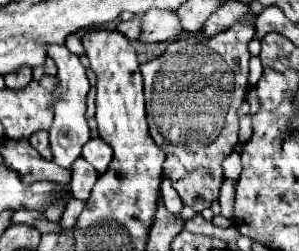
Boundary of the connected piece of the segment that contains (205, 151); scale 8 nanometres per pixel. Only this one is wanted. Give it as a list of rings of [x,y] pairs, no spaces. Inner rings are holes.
[[[248,19],[248,21],[234,23],[230,29],[210,39],[204,39],[202,35],[192,35],[192,37],[170,41],[168,49],[160,57],[140,65],[140,71],[144,77],[146,115],[148,115],[150,135],[156,141],[156,145],[166,151],[164,177],[170,179],[182,203],[190,205],[198,213],[210,207],[214,199],[218,199],[220,187],[224,183],[222,161],[234,151],[234,145],[238,143],[238,113],[236,111],[246,99],[246,91],[248,91],[248,59],[250,59],[248,41],[252,37],[254,37],[254,21]],[[212,121],[214,121],[214,131],[212,131],[212,137],[208,137],[208,129],[210,129],[208,125]]]

